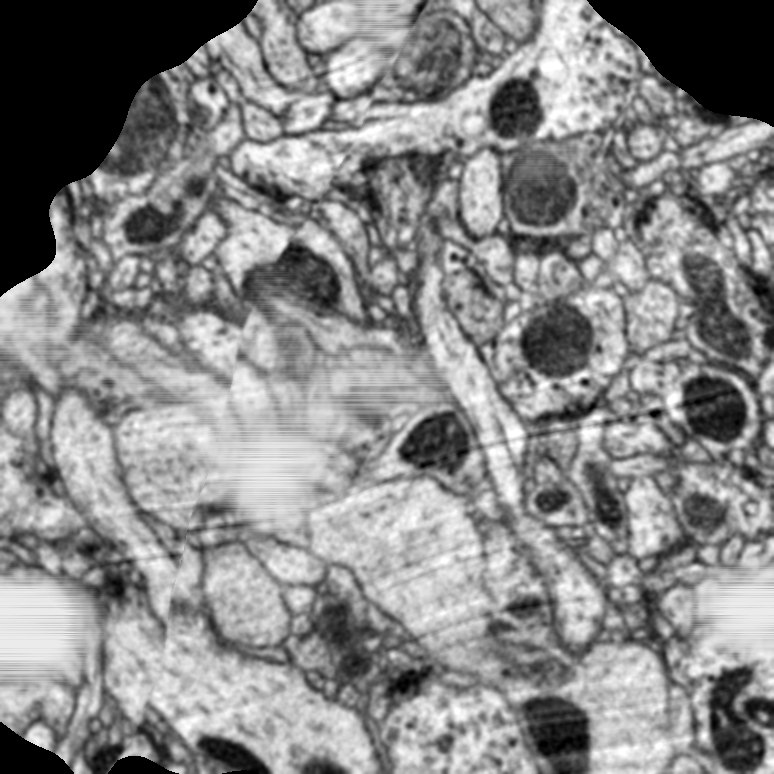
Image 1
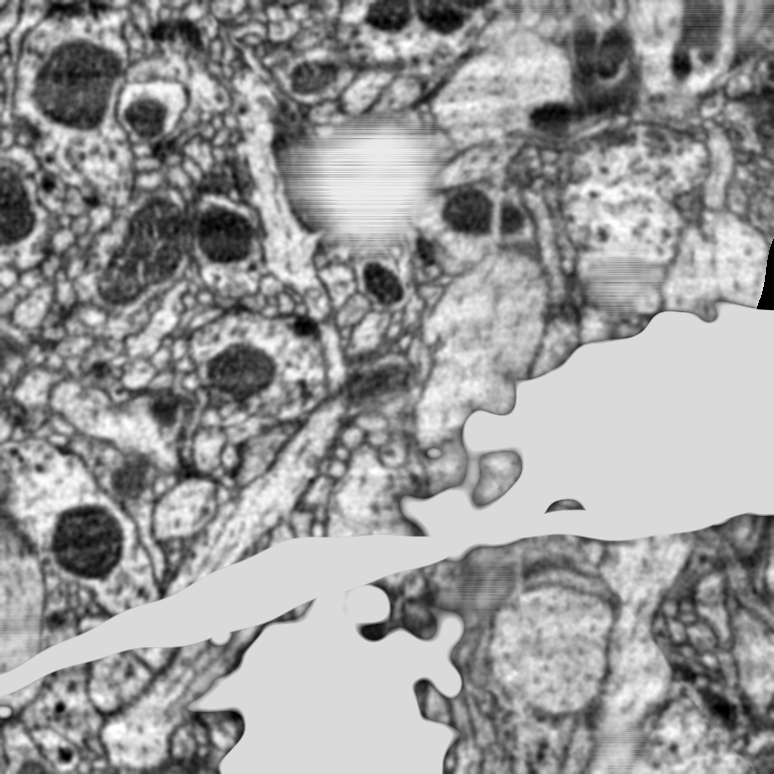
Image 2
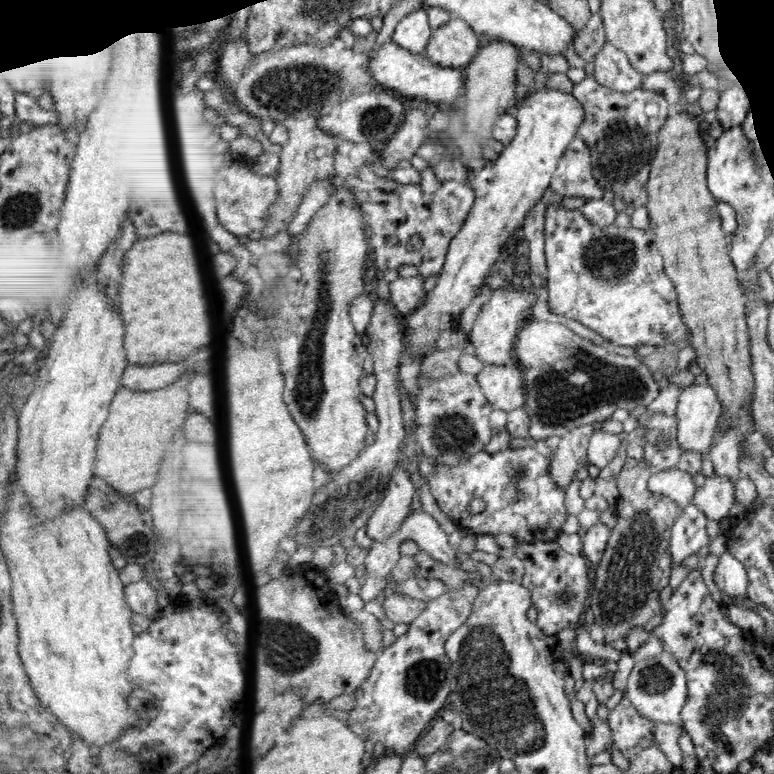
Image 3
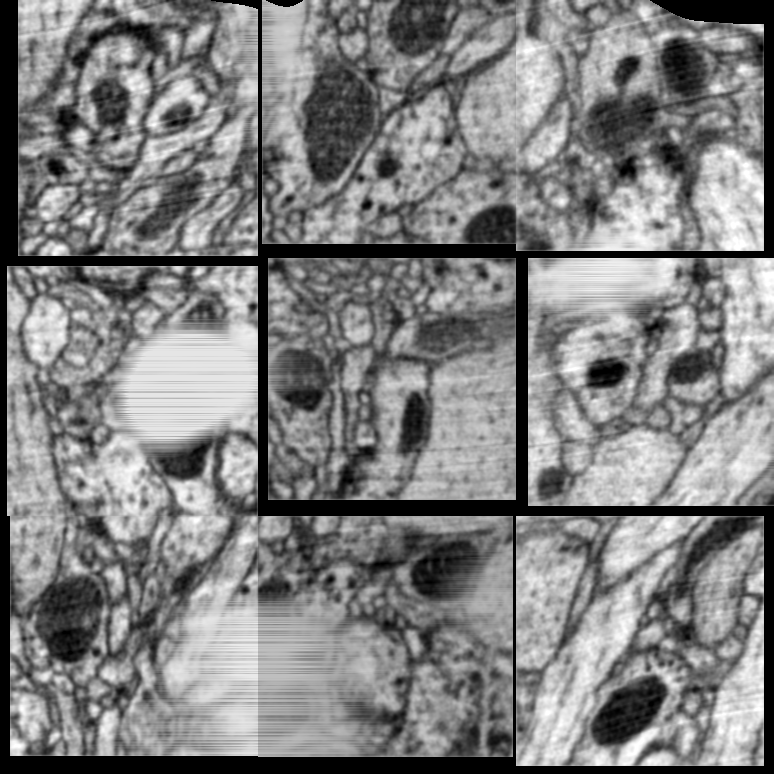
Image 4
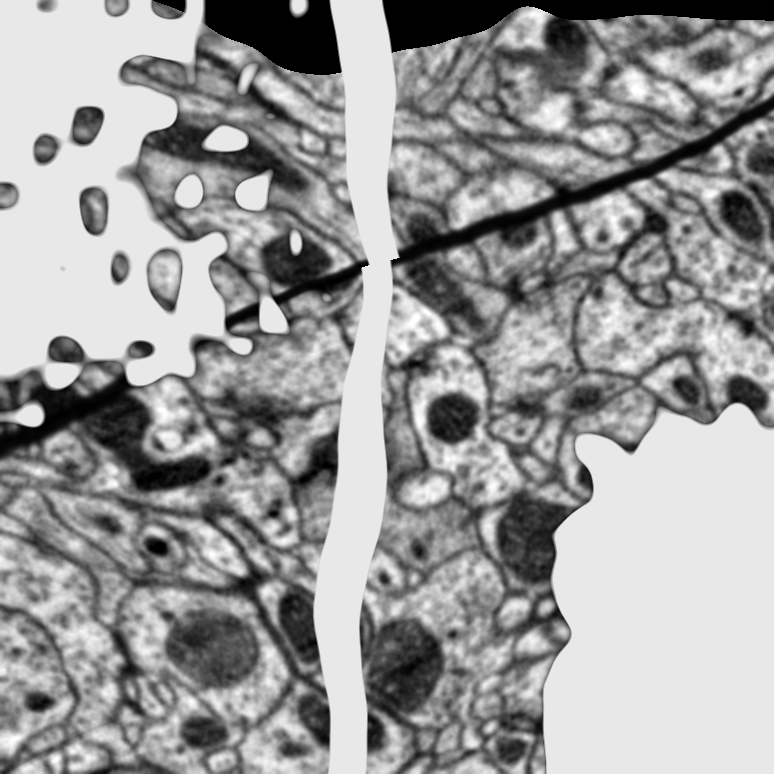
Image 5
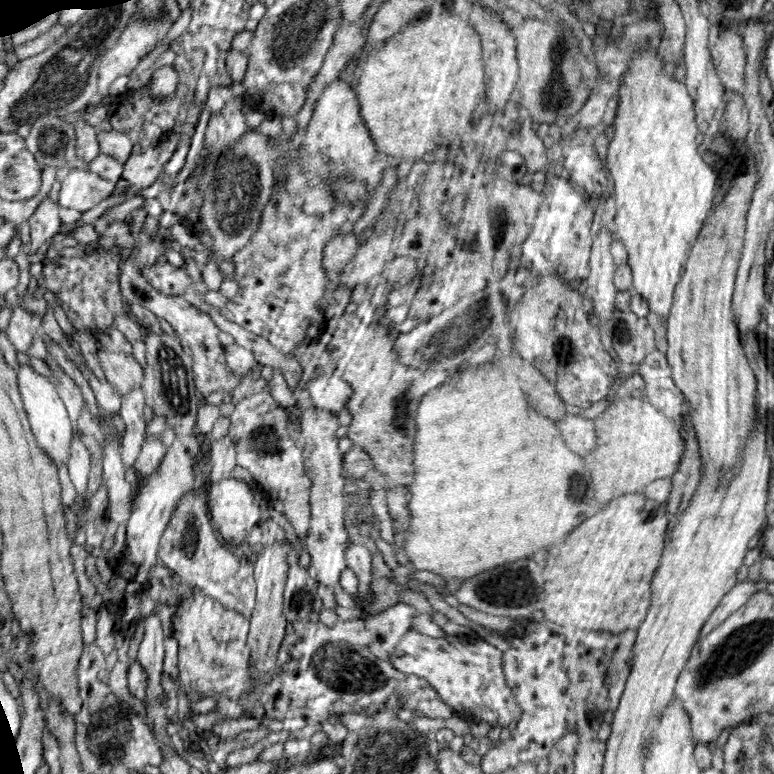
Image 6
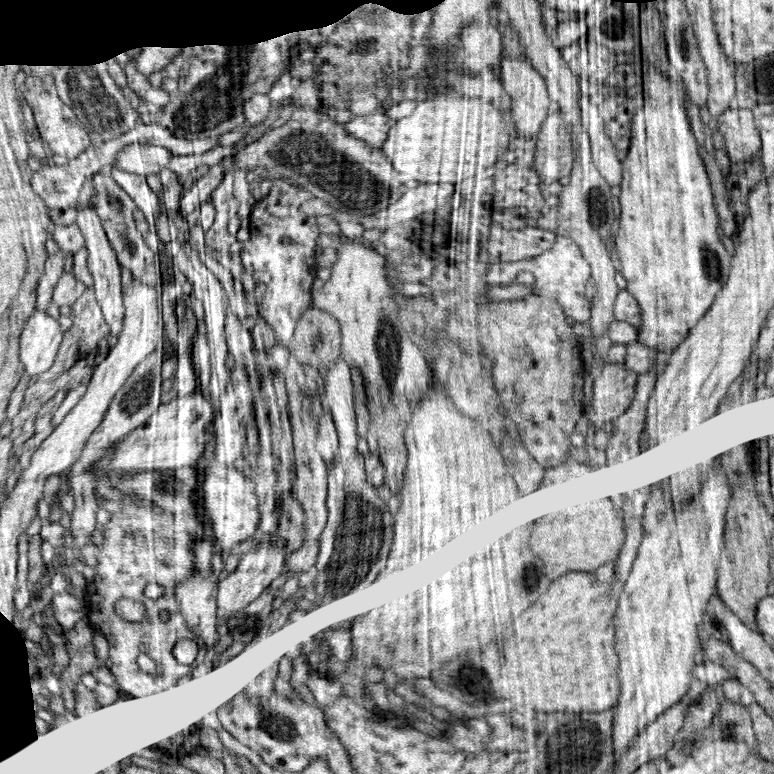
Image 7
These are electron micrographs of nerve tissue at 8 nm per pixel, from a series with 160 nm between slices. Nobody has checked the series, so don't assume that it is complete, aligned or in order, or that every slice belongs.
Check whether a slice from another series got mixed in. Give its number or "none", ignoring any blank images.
5

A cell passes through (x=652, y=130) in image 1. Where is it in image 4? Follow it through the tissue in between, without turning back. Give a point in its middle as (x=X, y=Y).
(x=47, y=331)

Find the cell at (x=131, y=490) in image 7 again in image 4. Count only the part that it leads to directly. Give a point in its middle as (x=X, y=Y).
(x=195, y=536)

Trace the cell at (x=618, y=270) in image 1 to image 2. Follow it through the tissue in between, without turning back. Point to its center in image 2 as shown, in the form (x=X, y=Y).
(x=145, y=345)

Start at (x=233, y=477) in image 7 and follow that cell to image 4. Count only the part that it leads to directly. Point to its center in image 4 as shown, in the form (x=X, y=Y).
(x=241, y=460)

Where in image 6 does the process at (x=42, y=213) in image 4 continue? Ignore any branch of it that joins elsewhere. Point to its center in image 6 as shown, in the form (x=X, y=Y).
(x=3, y=276)

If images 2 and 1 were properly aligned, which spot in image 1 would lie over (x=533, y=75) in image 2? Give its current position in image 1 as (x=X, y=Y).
(x=622, y=740)

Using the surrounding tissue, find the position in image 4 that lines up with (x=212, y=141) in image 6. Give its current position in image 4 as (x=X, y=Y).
(x=329, y=75)

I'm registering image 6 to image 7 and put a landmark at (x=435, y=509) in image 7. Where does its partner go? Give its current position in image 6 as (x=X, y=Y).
(x=463, y=473)

